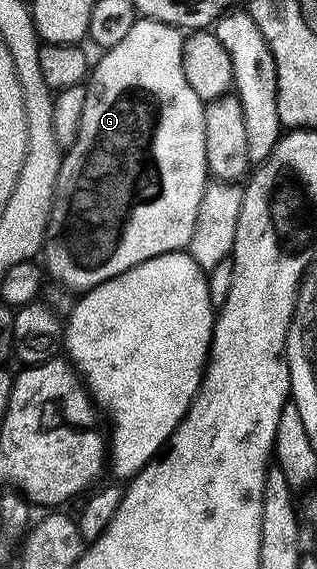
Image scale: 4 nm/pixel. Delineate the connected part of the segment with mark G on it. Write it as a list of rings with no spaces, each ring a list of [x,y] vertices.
[[[138,18],[135,25],[131,25],[131,30],[128,31],[127,37],[123,37],[123,41],[119,41],[119,45],[108,48],[104,52],[105,55],[101,60],[94,62],[91,67],[91,74],[87,79],[87,105],[83,105],[83,121],[79,125],[79,133],[73,146],[64,152],[61,161],[61,172],[57,174],[57,190],[53,201],[53,211],[49,215],[49,229],[45,232],[45,241],[43,244],[43,267],[46,272],[49,271],[62,283],[65,287],[81,287],[80,289],[88,289],[97,287],[103,281],[107,281],[111,277],[115,277],[119,273],[123,273],[127,269],[131,269],[135,265],[139,265],[143,261],[147,261],[151,257],[159,257],[168,251],[179,251],[188,248],[189,242],[193,240],[193,234],[197,228],[197,221],[201,218],[201,202],[203,201],[203,193],[207,186],[207,176],[209,175],[209,166],[207,165],[207,141],[205,140],[205,103],[195,93],[195,89],[191,89],[191,85],[187,83],[183,69],[183,51],[185,49],[185,39],[182,32],[171,25],[163,25],[159,21],[151,21],[150,19]]]

